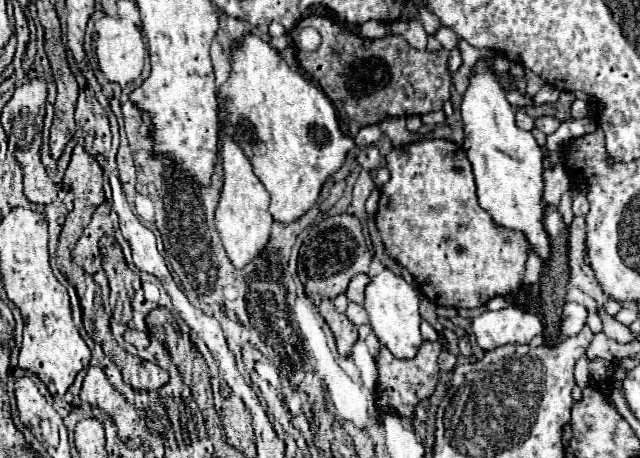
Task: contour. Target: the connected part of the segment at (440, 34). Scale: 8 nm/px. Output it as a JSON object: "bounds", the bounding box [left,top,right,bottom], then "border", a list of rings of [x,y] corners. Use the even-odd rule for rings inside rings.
{"bounds":[434,27,458,51],"border":[[[440,27],[440,29],[434,33],[434,37],[436,37],[436,41],[440,41],[440,45],[442,45],[444,49],[448,49],[448,51],[452,51],[452,49],[458,45],[458,35],[456,35],[452,29],[448,29],[448,27]]]}

